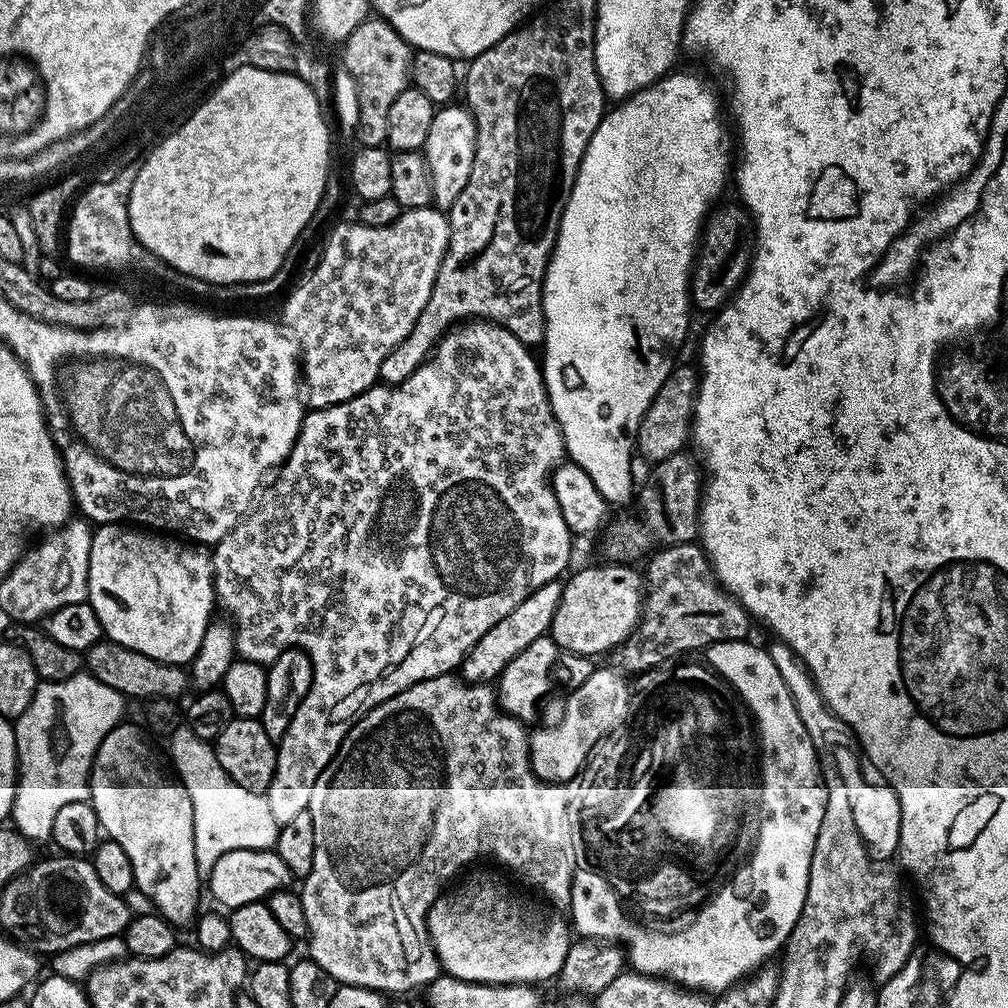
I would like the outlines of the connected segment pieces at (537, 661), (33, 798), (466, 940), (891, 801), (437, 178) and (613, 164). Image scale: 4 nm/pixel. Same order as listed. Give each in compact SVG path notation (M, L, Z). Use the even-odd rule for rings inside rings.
M546 634L530 642L530 646L526 646L526 650L522 650L522 654L518 654L518 658L514 658L514 662L506 666L506 670L502 670L494 684L498 707L501 712L508 713L518 721L529 722L536 716L536 707L555 688L565 687L564 689L571 690L582 686L582 682L590 678L593 670L594 664L589 657L562 650L552 641L551 635Z
M87 674L65 680L50 680L37 688L30 706L26 706L24 713L14 722L18 775L10 820L16 831L27 840L51 841L54 814L58 814L66 802L89 799L92 759L96 757L102 738L106 738L106 734L110 734L110 730L114 730L114 726L125 719L124 704L126 698L118 694L118 690L110 690L106 682L98 682L98 678Z
M472 876L465 884L459 884L440 895L428 911L428 934L432 937L432 949L436 951L441 969L447 975L475 984L529 986L539 985L539 980L548 980L551 976L552 979L559 977L570 943L569 921L559 911L551 907L543 908L524 896L515 896L502 881L492 876Z
M844 745L833 749L832 756L834 756L834 764L838 772L838 782L843 786L846 792L846 800L850 805L850 810L852 812L852 818L854 818L854 823L858 832L861 834L866 843L870 858L873 863L884 864L879 862L884 862L892 857L899 851L900 844L900 830L901 830L901 806L898 802L897 794L891 787L887 784L879 782L880 784L868 784L860 770L860 762L858 760L859 755L851 747Z
M444 106L437 111L434 122L430 122L430 134L426 134L423 154L430 170L432 204L441 210L454 206L458 194L470 182L470 166L474 166L476 149L476 123L467 107Z
M673 70L667 76L660 77L659 81L650 88L644 88L640 92L635 92L633 96L629 96L627 100L619 101L613 110L605 111L604 117L600 119L598 130L594 130L594 134L590 138L590 142L584 151L584 157L580 163L580 169L576 175L576 181L572 187L570 198L566 202L564 212L560 216L560 233L556 235L556 244L552 248L552 256L548 260L548 268L544 272L544 293L542 294L542 306L544 307L544 342L542 351L544 351L544 360L542 356L542 371L544 374L544 388L548 391L548 401L552 407L554 418L558 422L558 426L562 430L562 438L564 439L564 450L567 459L571 463L582 466L582 470L586 470L586 474L590 474L590 482L594 482L594 486L598 486L598 494L602 494L602 498L610 506L616 504L633 503L634 500L634 481L632 478L632 461L634 459L634 441L636 439L636 431L642 422L642 418L646 414L646 410L650 406L650 402L654 398L654 394L658 394L658 390L662 390L662 382L666 382L666 378L673 370L677 363L676 351L684 344L684 339L688 336L688 312L690 313L690 297L688 295L688 282L692 265L696 258L696 250L700 243L700 234L704 226L704 217L708 215L710 209L721 199L720 195L724 192L724 187L730 184L730 160L728 164L728 144L724 141L724 124L720 121L720 108L722 112L722 100L716 97L716 92L703 80L700 76L695 76L692 72L679 72Z

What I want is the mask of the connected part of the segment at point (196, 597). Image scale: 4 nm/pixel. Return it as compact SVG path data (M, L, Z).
M127 523L102 524L93 531L92 545L90 546L90 566L88 567L88 598L93 610L98 614L100 625L104 627L104 636L115 644L126 646L130 650L138 650L138 654L146 654L150 658L160 660L164 664L191 665L198 654L198 646L202 646L202 634L206 634L208 625L213 619L216 591L212 585L212 557L207 547L195 542L185 542L172 534L157 534L152 530L141 530Z

